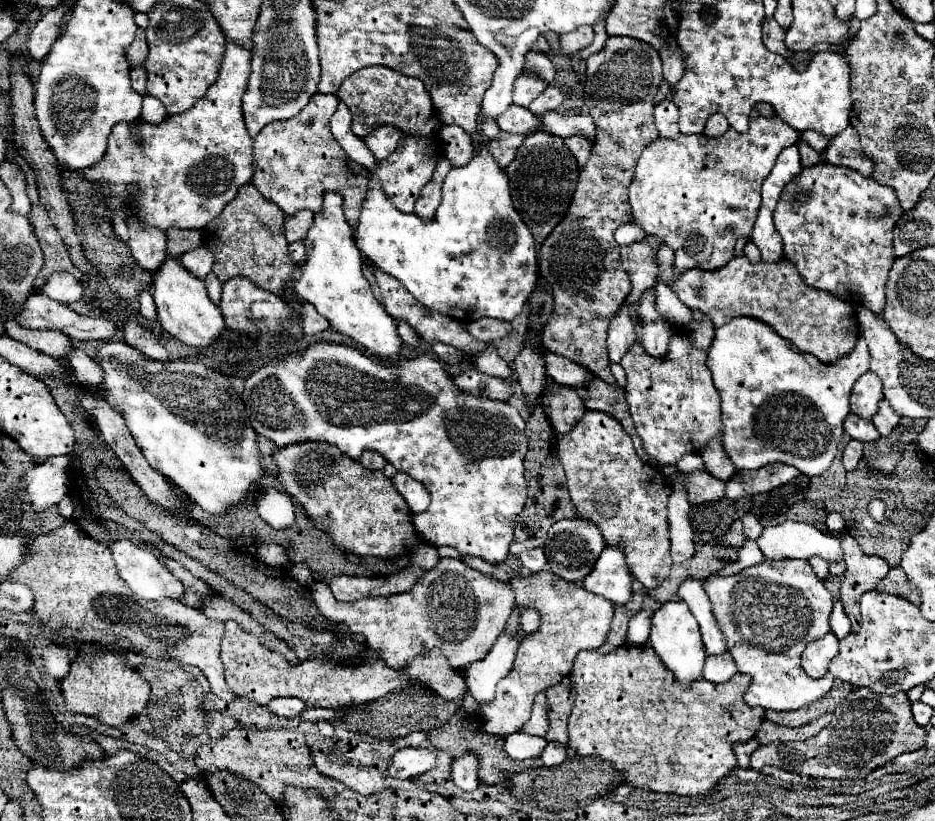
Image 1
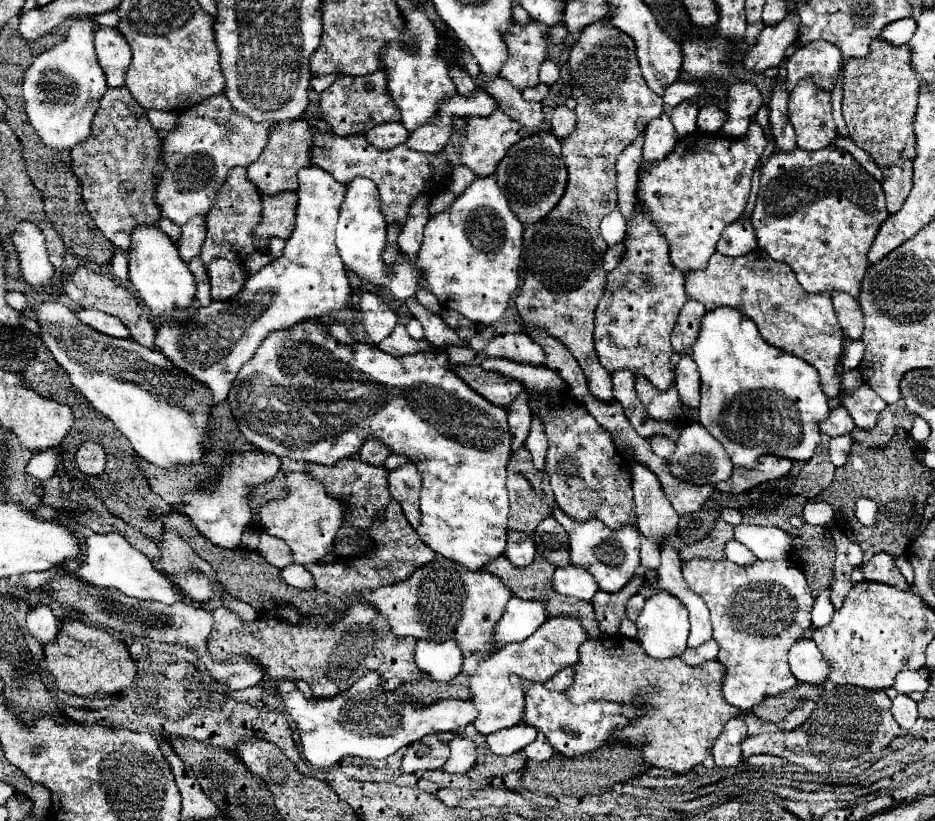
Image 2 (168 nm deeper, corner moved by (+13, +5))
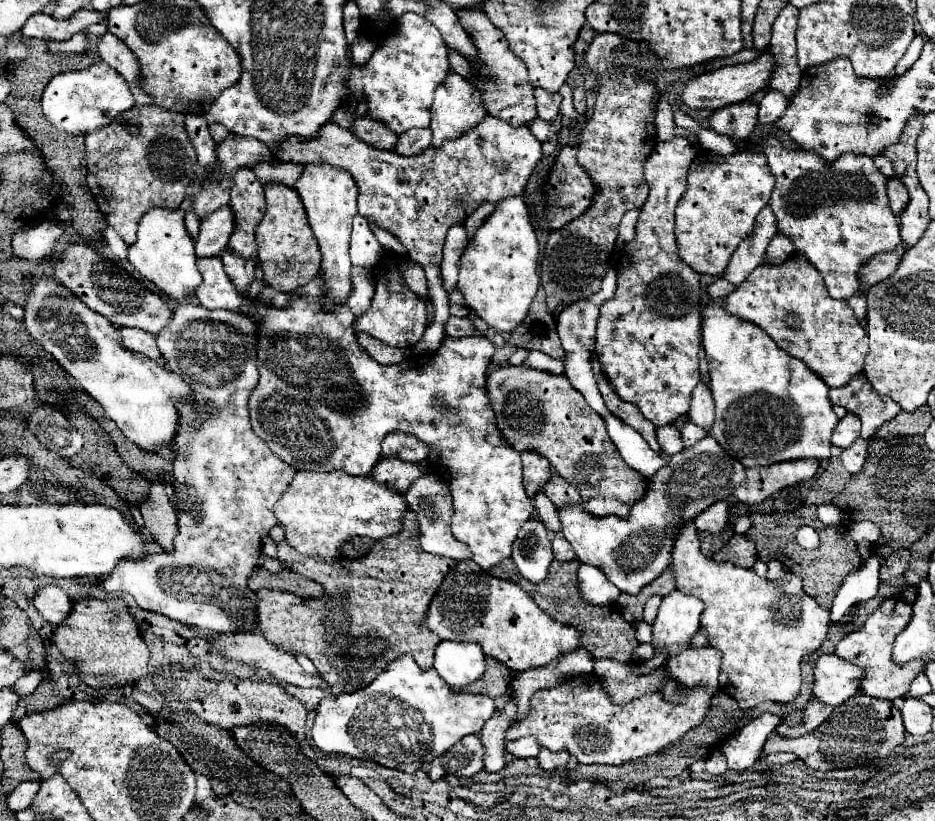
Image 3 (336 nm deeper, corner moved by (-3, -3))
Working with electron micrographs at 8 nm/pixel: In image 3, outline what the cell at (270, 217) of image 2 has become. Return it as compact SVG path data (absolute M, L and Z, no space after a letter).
M264 184L266 190L266 214L262 222L256 228L256 240L258 240L258 262L264 272L264 282L270 284L276 290L296 290L300 286L306 286L310 278L320 268L320 250L318 242L312 234L312 228L306 218L304 204L294 188L282 186L282 184Z

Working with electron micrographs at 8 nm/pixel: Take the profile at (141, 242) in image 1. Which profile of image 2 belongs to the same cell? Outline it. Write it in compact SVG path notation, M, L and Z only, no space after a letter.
M122 86L120 90L112 90L108 88L108 92L104 94L100 108L92 120L92 132L90 136L80 142L78 146L74 146L74 150L70 152L72 158L72 170L74 174L80 178L82 184L82 198L86 204L86 210L90 212L90 216L94 218L96 226L100 228L100 232L118 248L128 250L130 246L130 232L140 226L140 224L156 224L162 216L154 196L156 196L156 184L160 182L158 176L158 164L164 156L162 150L162 136L158 134L158 130L152 128L152 124L146 118L146 110L132 98L132 94L126 90L126 86Z

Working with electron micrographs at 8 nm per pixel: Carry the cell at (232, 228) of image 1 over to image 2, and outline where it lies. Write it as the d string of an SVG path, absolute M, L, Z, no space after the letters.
M236 166L228 172L228 178L218 192L216 204L212 206L212 210L206 216L208 232L206 232L206 240L202 244L202 252L200 252L200 258L204 260L204 264L208 266L208 262L214 258L228 258L228 260L236 260L236 262L244 264L246 256L256 252L252 246L252 228L258 222L260 222L260 192L248 180L246 168Z

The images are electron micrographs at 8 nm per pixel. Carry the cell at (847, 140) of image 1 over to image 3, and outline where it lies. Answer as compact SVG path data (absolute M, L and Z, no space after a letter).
M888 178L888 196L890 196L892 210L896 210L896 214L900 214L900 210L904 210L904 206L908 204L908 192L906 192L904 184L898 182L898 178Z

